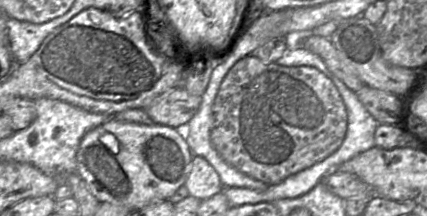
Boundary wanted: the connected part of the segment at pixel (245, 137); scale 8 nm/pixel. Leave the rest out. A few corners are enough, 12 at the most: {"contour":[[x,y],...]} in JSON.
{"contour":[[236,62],[210,141],[271,186],[333,154],[337,88],[309,66]]}

